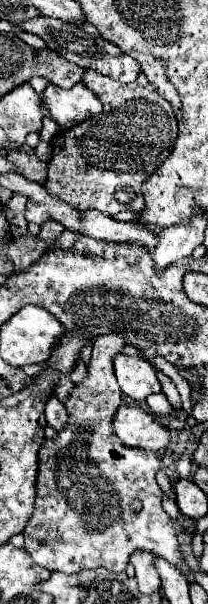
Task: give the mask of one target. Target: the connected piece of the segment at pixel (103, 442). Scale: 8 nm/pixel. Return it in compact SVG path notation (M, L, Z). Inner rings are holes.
M119 333L101 335L93 341L93 355L87 365L87 379L77 383L71 395L65 401L65 409L69 413L69 421L65 429L61 429L55 439L45 439L39 449L39 469L37 469L37 499L31 519L23 531L25 549L33 557L33 561L49 571L77 573L81 569L109 569L115 573L125 571L129 557L133 551L143 549L151 551L179 569L187 569L183 565L183 557L179 553L177 531L169 515L161 509L163 491L155 481L155 473L159 471L159 455L147 449L131 449L121 443L121 439L113 433L113 417L121 407L123 395L117 385L113 373L113 357L125 347L125 339ZM139 499L143 509L135 513L131 509L131 501Z

